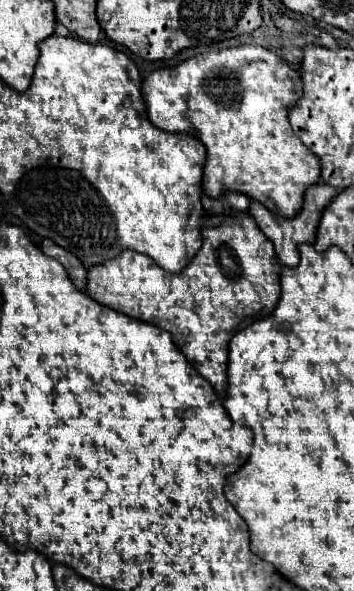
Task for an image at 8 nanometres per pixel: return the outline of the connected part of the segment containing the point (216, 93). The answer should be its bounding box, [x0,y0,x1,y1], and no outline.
[141,44,337,266]

